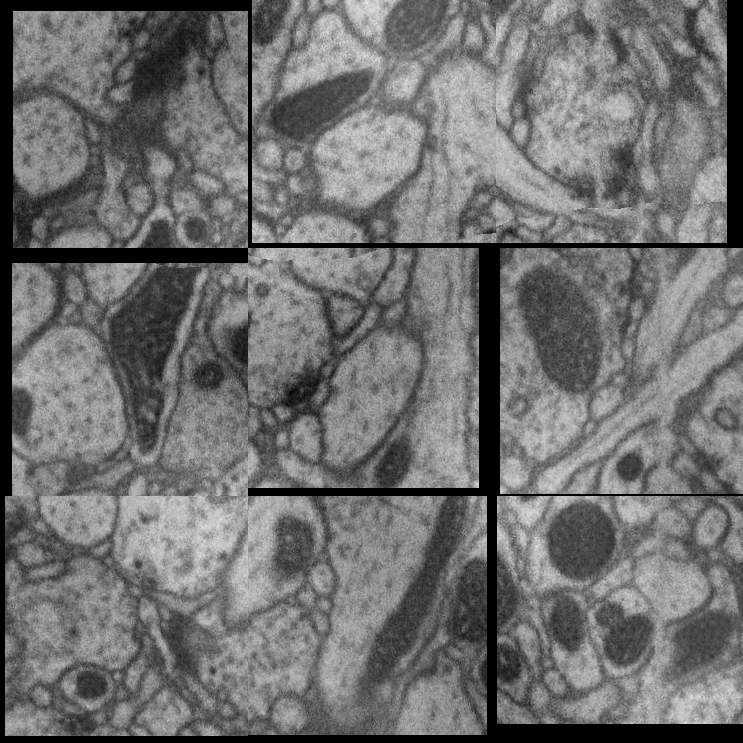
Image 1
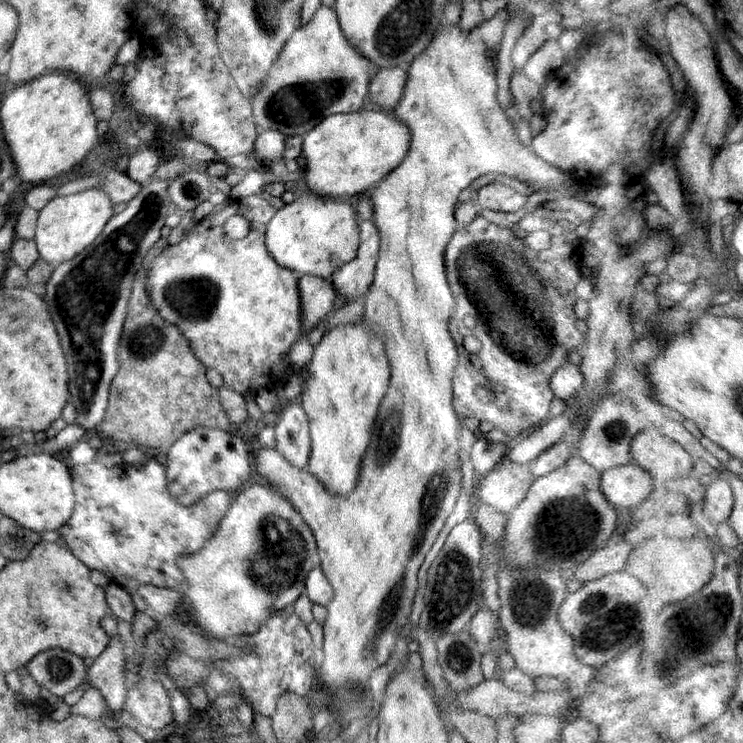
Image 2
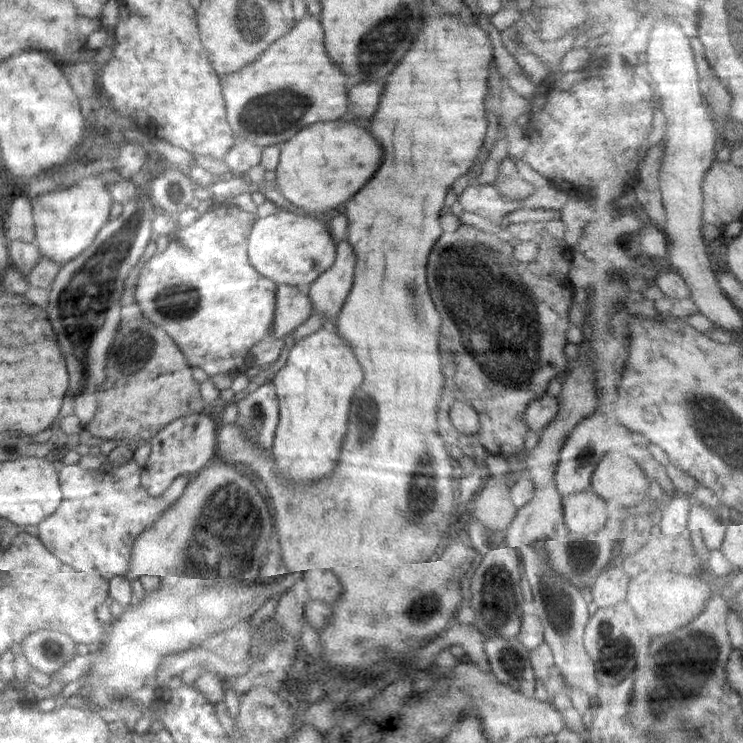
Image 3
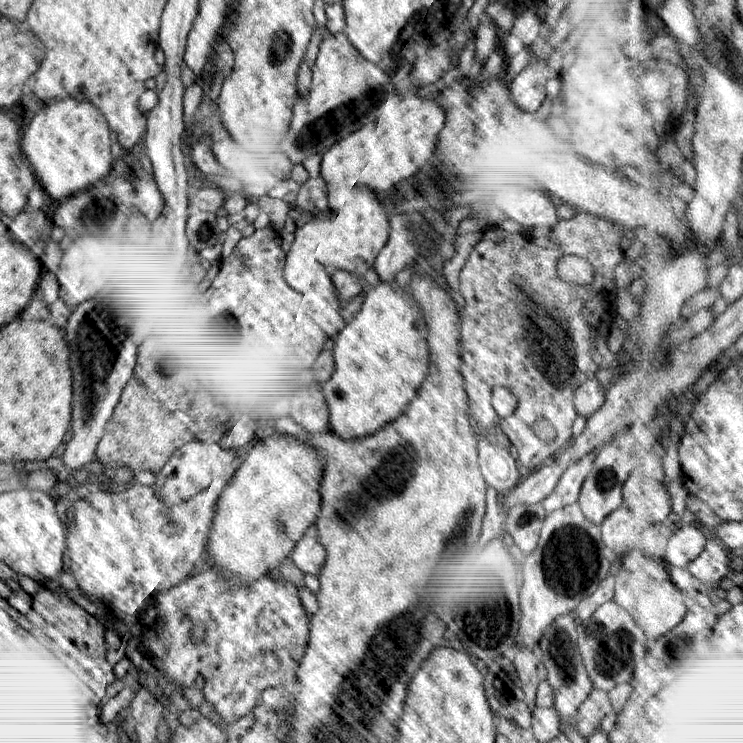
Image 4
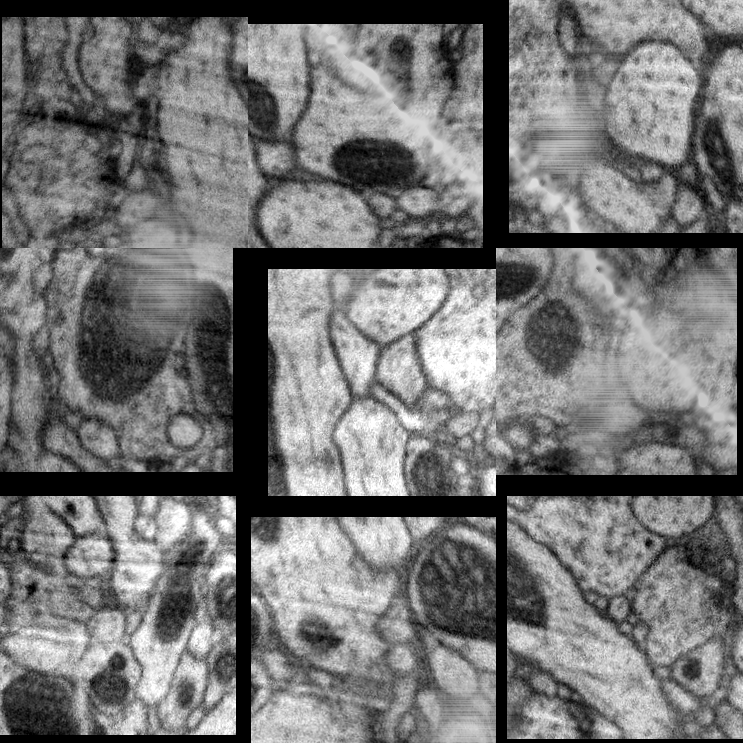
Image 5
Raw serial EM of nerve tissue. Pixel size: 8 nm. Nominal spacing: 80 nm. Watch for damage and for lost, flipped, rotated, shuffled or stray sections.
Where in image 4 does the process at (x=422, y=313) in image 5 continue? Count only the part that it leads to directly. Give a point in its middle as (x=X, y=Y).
(x=344, y=228)

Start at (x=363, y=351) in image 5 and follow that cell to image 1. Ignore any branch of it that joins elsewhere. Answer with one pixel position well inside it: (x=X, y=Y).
(x=394, y=288)

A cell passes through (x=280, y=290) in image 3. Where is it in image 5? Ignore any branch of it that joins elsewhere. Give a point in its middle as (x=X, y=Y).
(x=397, y=366)

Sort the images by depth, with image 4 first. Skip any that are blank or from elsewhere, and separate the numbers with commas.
4, 1, 2, 3, 5

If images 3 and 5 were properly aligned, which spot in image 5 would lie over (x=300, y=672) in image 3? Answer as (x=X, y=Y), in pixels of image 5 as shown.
(x=431, y=702)

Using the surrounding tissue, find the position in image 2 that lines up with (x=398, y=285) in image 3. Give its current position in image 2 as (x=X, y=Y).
(x=417, y=278)

